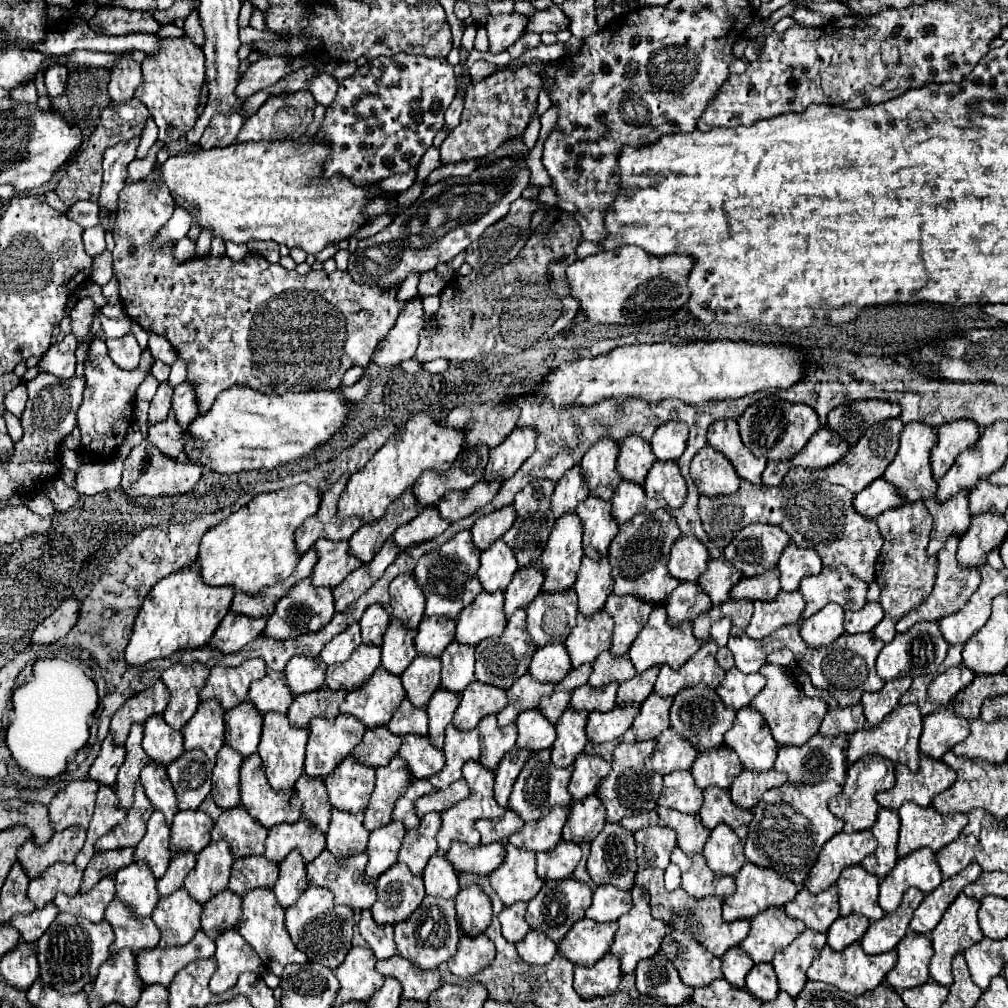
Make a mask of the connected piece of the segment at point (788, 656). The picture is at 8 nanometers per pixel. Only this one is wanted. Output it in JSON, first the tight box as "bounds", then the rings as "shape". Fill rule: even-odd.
{"bounds":[768,650,794,666],"shape":[[[776,650],[768,656],[770,664],[780,664],[780,666],[790,666],[794,662],[794,656],[790,650]]]}

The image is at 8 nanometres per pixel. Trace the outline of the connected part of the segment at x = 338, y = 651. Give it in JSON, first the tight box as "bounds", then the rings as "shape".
{"bounds":[320,622,360,666],"shape":[[[358,622],[350,624],[344,632],[340,632],[338,636],[334,636],[334,640],[330,640],[322,652],[320,652],[320,660],[326,664],[326,666],[332,666],[332,664],[338,664],[338,662],[346,662],[352,652],[356,650],[356,646],[360,644],[360,626]]]}

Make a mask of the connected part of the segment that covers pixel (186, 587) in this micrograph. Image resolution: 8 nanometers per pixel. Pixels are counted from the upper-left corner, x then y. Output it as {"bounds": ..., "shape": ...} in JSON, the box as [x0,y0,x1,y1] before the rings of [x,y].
{"bounds":[126,564,234,666],"shape":[[[196,564],[164,578],[144,598],[134,622],[132,638],[126,646],[126,662],[130,666],[144,666],[180,650],[196,650],[206,646],[222,618],[228,614],[232,596],[234,590],[230,586],[216,588],[204,584]]]}

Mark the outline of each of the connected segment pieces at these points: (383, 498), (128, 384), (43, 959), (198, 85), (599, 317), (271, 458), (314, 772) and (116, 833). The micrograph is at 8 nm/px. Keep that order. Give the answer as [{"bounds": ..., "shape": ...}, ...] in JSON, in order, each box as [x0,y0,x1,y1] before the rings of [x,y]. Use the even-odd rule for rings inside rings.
[{"bounds":[338,412,464,524],"shape":[[[420,412],[410,418],[404,428],[398,430],[374,456],[372,460],[356,474],[350,476],[340,502],[338,502],[338,518],[358,516],[362,524],[372,524],[380,520],[386,508],[402,496],[420,476],[424,470],[434,470],[440,476],[446,474],[450,464],[456,460],[458,452],[462,450],[464,434],[458,430],[450,430],[438,422],[434,422],[428,414]]]},{"bounds":[78,340,152,456],"shape":[[[94,340],[90,344],[88,358],[84,362],[84,378],[86,378],[84,400],[82,400],[82,406],[78,410],[78,426],[82,432],[82,446],[84,448],[90,448],[91,451],[94,442],[96,454],[110,456],[120,447],[126,436],[128,426],[132,424],[132,416],[134,416],[134,390],[148,376],[151,360],[152,356],[147,349],[142,352],[140,365],[136,370],[132,370],[132,372],[122,370],[108,356],[108,348],[106,348],[104,340]],[[110,436],[122,438],[116,438],[114,442],[110,441]]]},{"bounds":[36,914,114,994],"shape":[[[58,914],[50,928],[36,942],[36,956],[40,966],[40,980],[44,986],[54,988],[62,994],[78,994],[88,990],[94,978],[98,976],[98,968],[106,958],[110,958],[110,944],[114,942],[114,932],[106,920],[98,924],[90,924],[82,920],[82,916]]]},{"bounds":[136,36,206,140],"shape":[[[188,36],[164,38],[162,48],[142,62],[142,74],[144,82],[142,88],[138,88],[136,98],[146,104],[154,116],[160,130],[160,140],[184,140],[198,118],[200,92],[206,80],[206,64],[200,46],[196,46]]]},{"bounds":[566,246,692,324],"shape":[[[626,246],[614,252],[600,252],[584,260],[576,260],[566,268],[570,296],[580,302],[580,310],[592,324],[642,324],[672,316],[688,302],[686,286],[692,268],[690,256],[652,258],[638,246]]]},{"bounds":[186,388,354,474],"shape":[[[228,388],[218,396],[210,412],[196,416],[196,424],[192,420],[188,432],[196,436],[196,442],[186,444],[186,452],[192,462],[220,474],[256,468],[272,470],[318,450],[348,424],[354,410],[354,402],[338,388],[302,394],[262,394],[250,388]]]},{"bounds":[304,716,366,778],"shape":[[[338,716],[334,720],[314,718],[310,722],[310,738],[306,748],[304,774],[310,778],[326,778],[362,740],[366,726],[354,716]]]},{"bounds":[96,782,154,852],"shape":[[[140,782],[136,784],[134,796],[136,796],[136,800],[134,800],[134,806],[128,810],[128,816],[118,826],[114,826],[112,832],[108,832],[106,836],[102,836],[98,840],[96,852],[136,846],[142,840],[142,836],[146,832],[146,820],[152,816],[154,808],[152,808],[150,800],[146,798]]]}]

